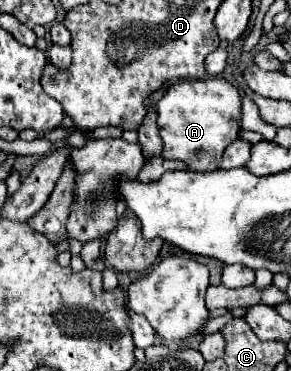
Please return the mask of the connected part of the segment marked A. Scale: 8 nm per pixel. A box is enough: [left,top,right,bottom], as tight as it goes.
[156,77,240,171]

